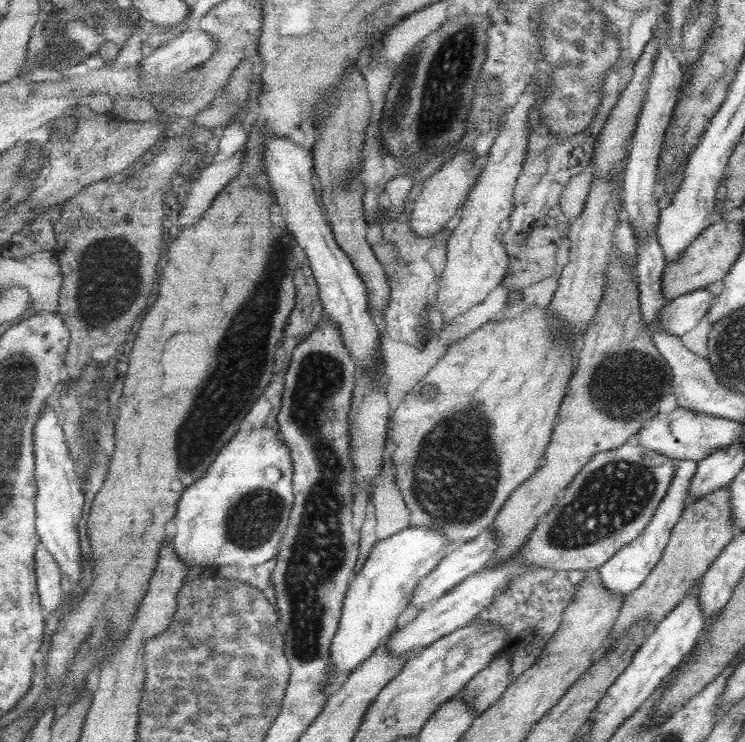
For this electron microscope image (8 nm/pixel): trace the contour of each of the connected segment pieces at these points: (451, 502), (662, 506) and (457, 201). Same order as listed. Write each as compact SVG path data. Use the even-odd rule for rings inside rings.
M654 36L650 41L643 47L641 56L634 62L632 66L632 75L630 76L629 82L625 86L625 89L618 95L617 102L610 110L608 117L604 121L604 125L600 128L600 133L597 135L597 139L593 144L593 155L591 161L594 162L592 170L592 181L590 189L587 193L587 198L583 207L583 210L578 214L573 223L569 225L567 232L567 240L569 240L569 248L567 250L567 264L561 268L559 279L557 280L557 289L549 301L549 305L540 307L537 305L527 305L523 302L523 296L520 292L507 293L505 309L503 310L502 320L493 322L487 322L478 329L475 329L472 333L461 338L459 342L451 344L447 348L447 353L439 362L435 368L431 369L431 372L425 378L407 394L405 402L402 402L397 407L395 413L395 423L397 426L394 428L392 434L392 440L396 445L396 449L391 456L394 464L394 470L396 473L396 482L398 482L399 488L403 493L403 498L411 511L411 526L427 526L427 528L434 528L434 530L442 530L446 534L446 538L450 544L458 547L462 543L469 542L474 538L477 538L484 530L491 526L494 518L499 513L499 509L506 502L506 498L522 484L529 477L533 476L537 468L537 462L541 458L541 454L544 453L545 447L549 442L552 427L554 426L557 416L560 402L562 401L563 395L565 394L567 383L571 378L571 361L572 354L575 351L575 340L584 332L587 321L596 313L599 301L603 298L605 292L607 292L607 276L606 266L610 261L610 250L614 244L613 232L623 215L622 202L620 199L620 176L623 168L624 158L628 151L630 138L633 134L633 129L636 125L637 115L639 109L642 107L642 100L645 96L645 88L643 88L643 80L647 80L647 76L650 76L650 68L654 61L656 53L656 38ZM516 306L522 306L521 313L511 317L508 313L511 312L512 308ZM465 444L467 444L467 458L461 458L463 450L465 450Z
M680 460L674 470L671 482L664 497L659 501L658 507L653 511L650 521L639 533L635 540L621 547L611 558L598 569L602 585L610 594L624 596L635 590L644 580L653 565L659 561L663 547L667 544L673 525L679 520L686 502L687 487L696 469L695 460Z
M457 151L453 158L448 159L445 164L433 175L423 182L423 189L420 196L411 203L411 214L409 215L409 227L418 236L433 236L445 229L447 222L457 216L459 208L462 208L468 201L472 188L478 181L478 174L475 174L475 159L469 151Z

